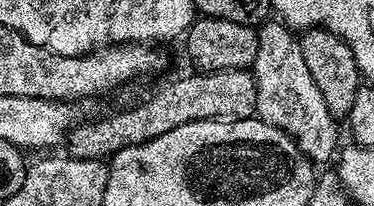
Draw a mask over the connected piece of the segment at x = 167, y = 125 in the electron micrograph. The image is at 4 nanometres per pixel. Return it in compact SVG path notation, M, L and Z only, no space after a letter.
M226 69L216 73L195 71L192 74L192 77L179 77L161 86L144 105L137 105L124 113L115 113L112 117L103 117L100 121L84 120L76 124L69 134L70 156L107 159L125 147L155 139L157 135L165 135L165 131L173 131L173 127L181 127L190 121L240 121L256 116L257 83L254 72Z

